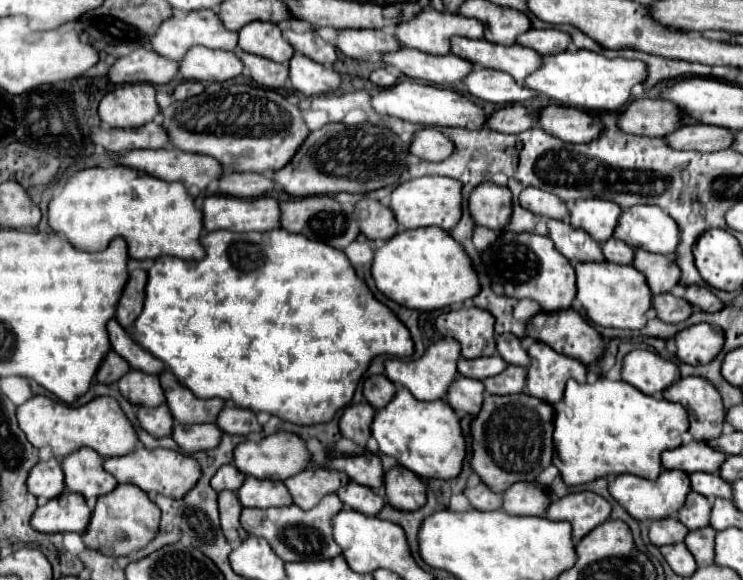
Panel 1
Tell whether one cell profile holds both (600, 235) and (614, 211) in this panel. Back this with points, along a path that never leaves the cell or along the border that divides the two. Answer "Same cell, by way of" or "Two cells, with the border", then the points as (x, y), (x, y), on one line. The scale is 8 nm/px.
Same cell, by way of (595, 226)

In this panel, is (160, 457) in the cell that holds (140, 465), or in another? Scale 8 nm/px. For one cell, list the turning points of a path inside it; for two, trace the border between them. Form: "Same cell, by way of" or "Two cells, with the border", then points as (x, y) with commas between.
Same cell, by way of (153, 463)

